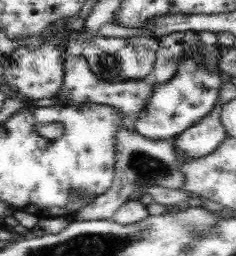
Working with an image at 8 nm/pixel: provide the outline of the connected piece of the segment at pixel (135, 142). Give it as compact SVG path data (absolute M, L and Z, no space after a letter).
M123 127L118 130L118 143L115 147L116 165L114 182L111 187L102 196L98 196L92 204L88 204L86 208L78 210L73 217L75 220L102 220L110 219L117 211L117 208L126 202L134 192L142 190L142 188L168 188L170 190L180 190L186 186L186 173L182 171L182 166L192 162L183 160L177 152L177 145L172 140L146 140L142 138L137 131L128 132Z

